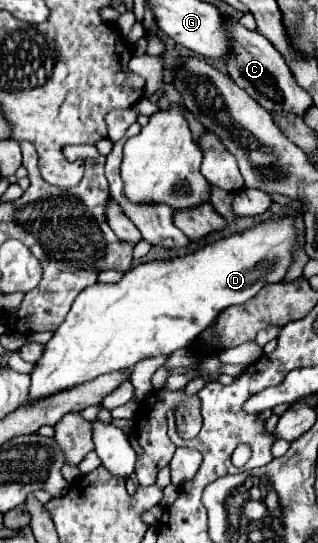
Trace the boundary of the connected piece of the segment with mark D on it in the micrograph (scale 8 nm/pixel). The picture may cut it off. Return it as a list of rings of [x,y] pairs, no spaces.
[[[283,216],[245,234],[211,242],[183,258],[139,264],[117,284],[87,286],[35,362],[27,404],[101,374],[133,368],[143,358],[169,356],[179,348],[189,348],[225,308],[247,302],[265,284],[281,282],[293,262],[293,246],[295,220]]]

